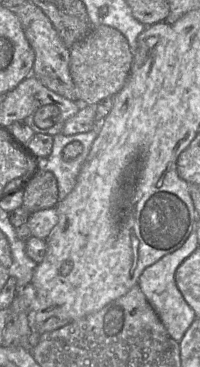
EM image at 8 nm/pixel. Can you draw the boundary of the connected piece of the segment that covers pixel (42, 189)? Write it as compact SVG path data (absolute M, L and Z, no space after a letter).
M43 169L28 185L23 194L23 207L30 213L56 207L58 185L53 173Z

